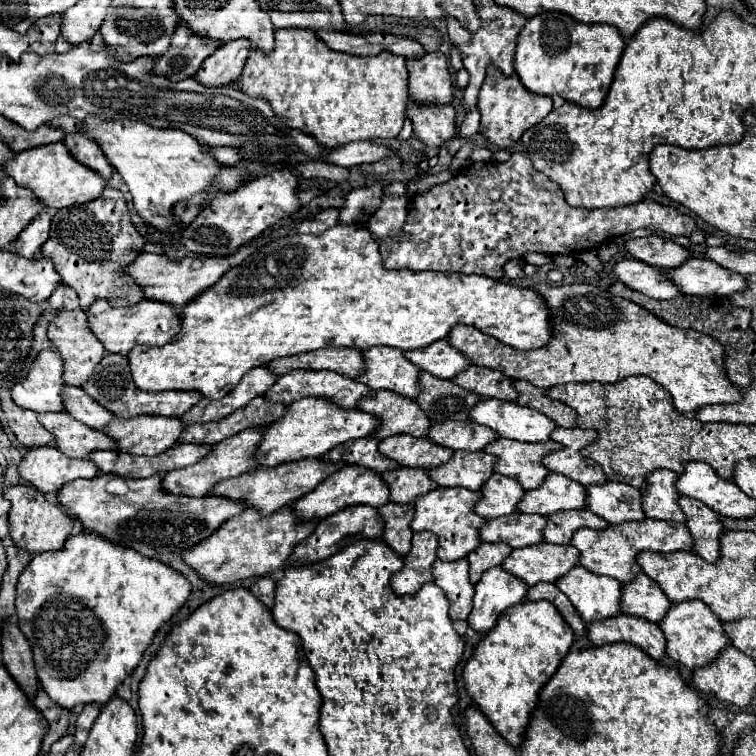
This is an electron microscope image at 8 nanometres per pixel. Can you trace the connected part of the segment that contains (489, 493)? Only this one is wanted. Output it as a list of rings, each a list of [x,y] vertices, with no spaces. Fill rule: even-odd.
[[[493,473],[481,487],[481,501],[475,505],[475,513],[483,519],[495,519],[517,511],[517,503],[525,495],[519,485],[503,475]]]

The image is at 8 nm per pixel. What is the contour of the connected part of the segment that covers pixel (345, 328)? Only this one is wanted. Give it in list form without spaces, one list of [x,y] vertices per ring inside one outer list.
[[[335,225],[335,227],[327,229],[323,235],[293,233],[293,235],[287,235],[287,237],[281,237],[281,239],[275,239],[275,241],[267,243],[261,251],[255,251],[253,255],[249,255],[241,265],[231,267],[211,289],[199,293],[197,299],[191,299],[191,303],[187,303],[185,307],[181,307],[179,309],[179,319],[181,319],[181,331],[167,345],[163,345],[163,347],[135,347],[127,355],[133,383],[141,391],[147,391],[147,393],[159,393],[159,391],[199,391],[207,399],[223,399],[241,381],[241,377],[245,373],[249,373],[253,367],[267,365],[269,361],[273,361],[277,357],[291,357],[291,355],[315,351],[315,349],[321,349],[321,347],[331,347],[331,345],[333,347],[355,347],[355,349],[367,349],[367,347],[373,347],[373,345],[387,345],[387,347],[395,347],[395,349],[403,349],[403,351],[407,351],[407,349],[419,349],[419,347],[427,347],[427,345],[431,345],[431,343],[435,343],[439,339],[445,339],[445,335],[457,323],[473,325],[479,331],[483,331],[485,335],[491,335],[491,337],[499,339],[499,343],[509,345],[513,349],[521,349],[521,351],[539,349],[551,337],[549,313],[545,309],[543,299],[539,299],[539,295],[533,289],[513,287],[509,283],[495,281],[495,279],[485,277],[485,275],[435,273],[435,271],[411,271],[411,269],[393,269],[393,271],[389,271],[389,269],[383,267],[383,259],[379,255],[377,241],[371,237],[371,233],[367,229],[357,227],[357,225]]]

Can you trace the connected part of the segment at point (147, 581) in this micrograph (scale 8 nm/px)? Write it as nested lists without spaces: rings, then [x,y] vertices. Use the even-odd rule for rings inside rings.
[[[77,533],[73,537],[67,539],[67,543],[63,545],[63,551],[55,551],[55,555],[51,553],[43,553],[43,555],[35,555],[31,559],[31,563],[25,567],[25,571],[21,573],[19,581],[17,581],[17,599],[15,599],[15,609],[17,609],[17,621],[21,625],[21,631],[25,633],[25,639],[29,641],[31,649],[33,649],[33,657],[35,657],[35,667],[37,667],[37,675],[39,681],[45,689],[45,693],[63,709],[73,711],[77,705],[87,705],[87,703],[97,703],[103,705],[107,701],[113,699],[117,685],[125,681],[127,675],[131,675],[135,671],[135,667],[139,665],[145,649],[151,645],[155,633],[163,627],[165,621],[169,621],[189,599],[191,593],[191,583],[175,569],[171,569],[169,565],[163,565],[155,559],[147,559],[143,555],[139,555],[137,551],[127,551],[127,547],[115,547],[115,543],[107,543],[105,539],[95,539],[95,535],[83,535]],[[81,607],[89,609],[97,619],[81,619]]]

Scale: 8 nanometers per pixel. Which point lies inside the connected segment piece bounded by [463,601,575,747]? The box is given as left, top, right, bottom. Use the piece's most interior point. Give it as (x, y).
(509, 667)

